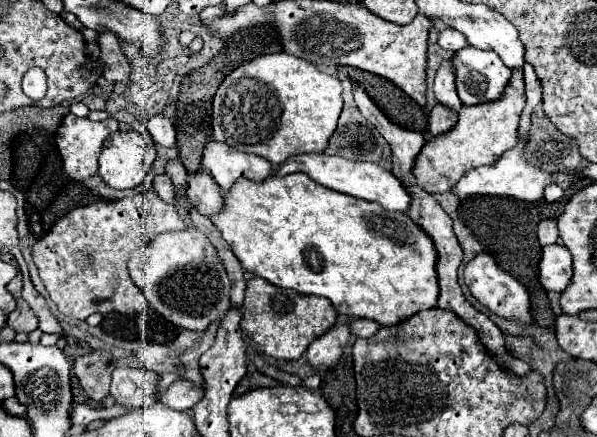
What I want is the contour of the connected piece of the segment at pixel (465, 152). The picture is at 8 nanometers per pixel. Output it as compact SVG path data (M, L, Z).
M513 71L511 83L507 85L503 97L493 103L481 103L475 107L461 107L457 125L441 133L439 137L431 137L429 143L423 145L419 157L413 165L413 175L417 185L427 193L445 193L451 189L459 177L479 165L493 165L507 149L517 143L519 115L525 107L525 89L523 89L523 73Z

